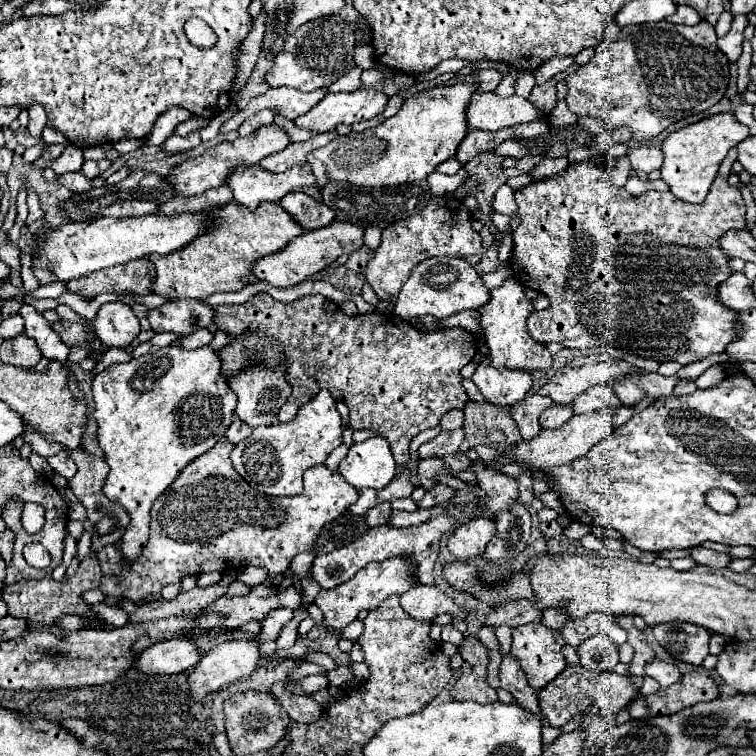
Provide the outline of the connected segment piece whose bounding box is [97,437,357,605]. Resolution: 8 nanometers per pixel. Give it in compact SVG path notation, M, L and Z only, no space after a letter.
M223 437L205 457L197 457L197 461L191 461L177 481L153 503L151 511L151 537L149 545L145 547L143 555L137 557L135 563L131 563L131 569L123 569L121 561L125 561L113 545L103 547L97 557L99 565L103 569L103 579L99 589L105 595L113 597L125 597L135 601L137 605L143 605L147 597L151 601L161 599L161 589L179 583L185 575L199 575L199 573L241 573L247 567L263 567L269 577L263 581L265 587L273 587L273 581L277 575L283 575L291 563L291 559L301 551L315 549L317 537L329 521L337 519L349 505L357 501L357 489L351 487L339 473L329 471L325 465L317 465L305 471L305 487L301 495L295 497L265 497L259 495L257 489L253 489L249 483L243 481L243 477L233 469L233 463L229 459L233 451L233 445Z

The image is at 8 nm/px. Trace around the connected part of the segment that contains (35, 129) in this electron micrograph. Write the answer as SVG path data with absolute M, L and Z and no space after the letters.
M33 105L27 109L29 111L29 125L27 125L27 131L35 137L35 139L41 139L41 133L43 133L43 127L45 127L45 111L41 105Z

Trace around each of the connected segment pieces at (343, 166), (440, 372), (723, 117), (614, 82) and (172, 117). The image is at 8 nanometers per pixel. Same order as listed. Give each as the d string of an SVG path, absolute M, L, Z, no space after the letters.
M463 83L453 87L435 87L405 99L399 113L363 133L339 135L327 147L313 155L327 167L331 181L345 181L357 187L389 187L421 181L437 169L439 163L455 155L457 145L467 133L465 109L469 93L477 85Z
M257 293L247 303L215 309L215 325L233 337L229 345L217 351L225 381L253 365L285 367L293 393L287 409L279 411L281 423L291 421L297 407L317 395L319 389L329 389L335 399L349 407L353 429L371 429L383 435L393 447L395 461L407 463L411 439L423 429L439 425L449 409L463 409L465 405L459 371L475 357L477 337L461 327L425 333L397 315L349 317L323 295L281 303L269 293Z
M717 113L685 129L669 133L667 139L663 141L661 179L669 185L669 191L677 199L687 203L703 203L727 151L747 137L749 137L749 129L741 125L731 113Z
M705 19L697 25L673 25L667 21L629 25L619 31L617 41L603 39L595 47L595 57L567 77L565 103L577 117L593 117L605 121L609 127L629 127L633 139L649 143L663 129L679 119L687 119L713 107L727 89L729 61L717 49L717 35Z
M169 107L169 109L157 119L157 123L155 123L151 135L145 139L145 143L147 143L147 145L163 145L163 141L173 135L173 129L175 129L179 123L187 121L189 117L193 117L191 111L187 111L187 109L183 109L183 107Z

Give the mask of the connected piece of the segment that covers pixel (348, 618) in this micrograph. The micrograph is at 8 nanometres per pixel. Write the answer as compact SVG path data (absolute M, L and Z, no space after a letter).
M393 557L387 559L383 563L373 563L373 565L365 565L365 569L361 569L361 573L357 573L357 577L349 579L345 585L339 585L335 589L321 589L315 597L315 603L319 605L325 623L335 627L335 629L345 629L353 619L357 619L359 611L367 609L373 611L377 609L377 605L381 601L385 601L391 595L403 595L405 591L409 591L415 583L413 583L413 565L409 565L405 559L401 557Z

